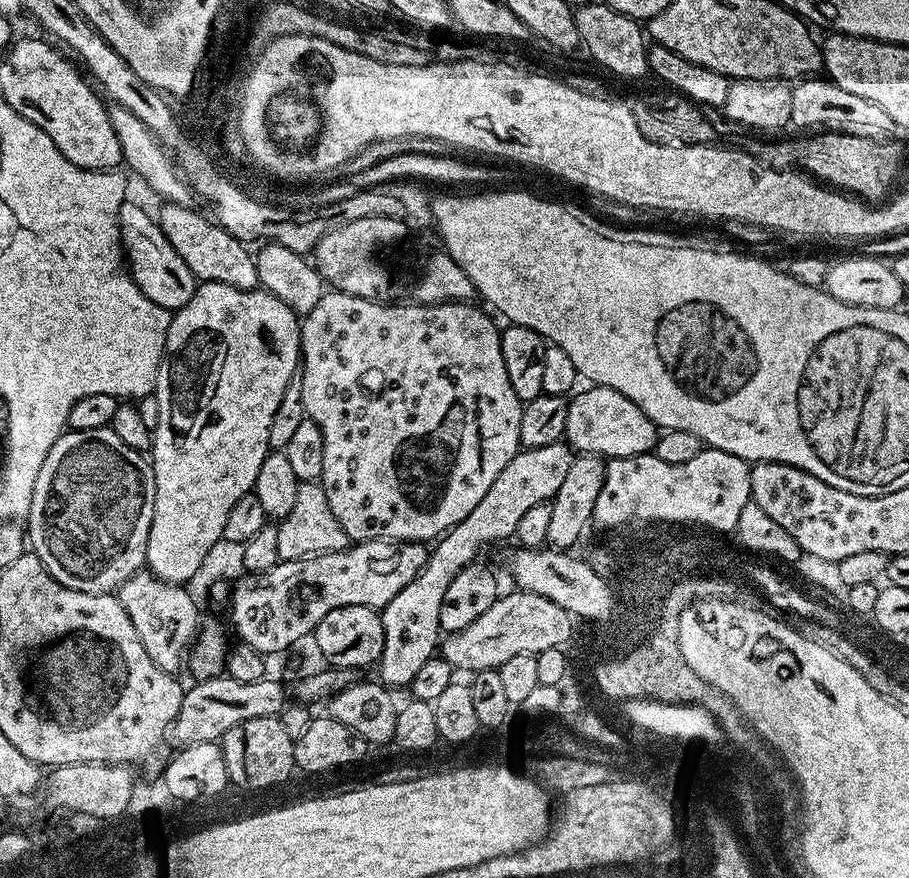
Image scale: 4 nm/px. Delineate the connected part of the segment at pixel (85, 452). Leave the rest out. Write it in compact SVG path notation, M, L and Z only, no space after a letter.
M111 426L65 431L52 441L34 482L33 501L26 519L31 551L62 586L79 592L112 594L146 564L146 546L154 518L154 470L145 453L134 450Z

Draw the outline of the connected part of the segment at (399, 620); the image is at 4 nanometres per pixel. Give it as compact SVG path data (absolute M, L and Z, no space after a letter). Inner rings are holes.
M561 442L550 446L525 448L516 453L508 463L506 470L494 478L494 486L486 490L482 502L470 510L470 514L460 524L455 524L449 532L435 541L426 566L406 586L406 590L398 590L394 598L380 612L384 627L384 645L378 671L379 679L393 689L411 685L414 674L425 665L426 661L437 655L438 645L442 640L440 631L440 615L442 614L442 598L446 598L446 590L450 582L454 582L459 572L468 564L477 563L480 548L492 544L495 540L515 537L518 522L533 506L546 504L558 494L562 481L572 465L573 449Z

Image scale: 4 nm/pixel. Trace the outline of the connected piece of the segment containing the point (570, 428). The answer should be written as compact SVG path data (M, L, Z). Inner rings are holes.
M588 386L585 392L579 392L568 401L564 431L567 443L577 453L617 460L627 456L643 456L655 449L658 435L656 423L637 404L630 402L626 394L599 386Z

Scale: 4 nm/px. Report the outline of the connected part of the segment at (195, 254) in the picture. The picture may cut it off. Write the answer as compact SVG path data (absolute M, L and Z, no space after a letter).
M161 203L158 211L158 223L162 234L166 234L166 242L178 250L178 258L190 266L192 275L197 281L222 282L226 286L234 286L242 290L250 290L259 285L258 270L253 253L247 252L245 241L234 238L216 223L215 219L194 212L187 204Z

